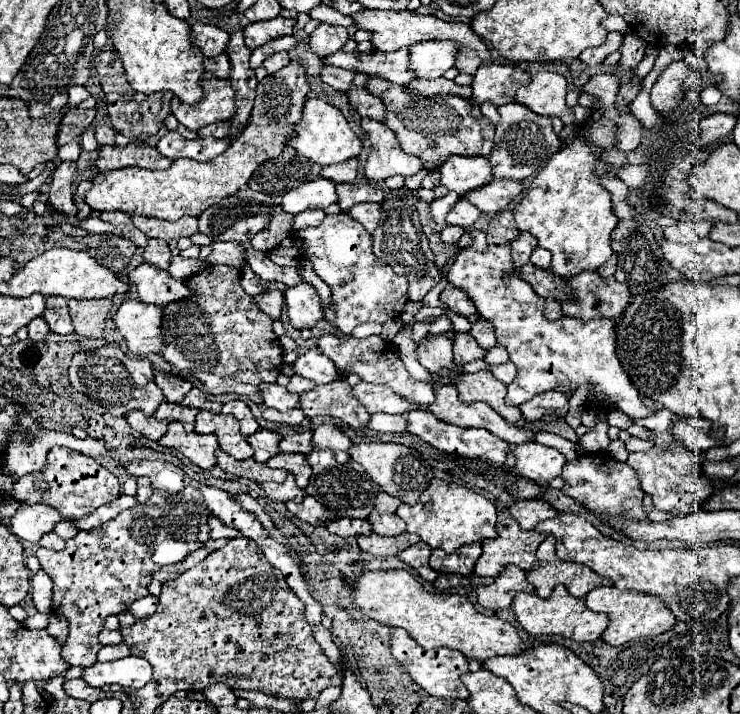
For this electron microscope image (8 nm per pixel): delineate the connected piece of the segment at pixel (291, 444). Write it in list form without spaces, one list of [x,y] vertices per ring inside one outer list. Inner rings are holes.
[[[294,432],[280,440],[280,452],[312,452],[312,432]]]

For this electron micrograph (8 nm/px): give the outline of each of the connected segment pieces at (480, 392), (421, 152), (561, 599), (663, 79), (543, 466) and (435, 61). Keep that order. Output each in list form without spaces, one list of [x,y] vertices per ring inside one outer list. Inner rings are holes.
[[[490,372],[466,374],[466,376],[462,376],[462,380],[458,380],[456,388],[458,388],[458,398],[462,398],[464,404],[486,402],[508,424],[516,424],[522,418],[522,412],[516,406],[506,406],[504,404],[506,386],[502,382],[498,382]]]
[[[370,78],[366,90],[386,104],[386,126],[396,132],[396,138],[406,154],[414,154],[424,162],[424,168],[438,168],[450,154],[488,156],[494,146],[494,126],[482,116],[480,108],[460,96],[422,98],[404,92],[402,86],[384,78]]]
[[[558,584],[550,598],[518,592],[514,596],[514,614],[516,614],[516,620],[522,624],[522,628],[534,638],[554,634],[554,636],[576,640],[576,642],[592,642],[592,640],[598,640],[602,632],[608,628],[608,616],[590,612],[582,598],[574,598],[568,594],[564,584]]]
[[[684,60],[672,62],[660,72],[650,95],[652,106],[660,114],[670,114],[684,102],[686,90],[682,88],[682,84],[686,82],[688,76],[690,76],[690,68]]]
[[[518,444],[514,448],[516,456],[516,472],[528,480],[534,480],[536,484],[548,484],[550,480],[558,478],[562,472],[562,466],[566,458],[544,444]]]
[[[418,42],[410,46],[410,72],[416,78],[434,80],[454,66],[456,44],[444,42]]]

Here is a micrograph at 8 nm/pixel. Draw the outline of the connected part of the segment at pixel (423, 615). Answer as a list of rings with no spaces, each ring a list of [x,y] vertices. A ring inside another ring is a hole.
[[[376,570],[362,574],[354,584],[354,604],[364,616],[380,624],[404,628],[426,650],[446,646],[478,662],[506,654],[522,654],[522,638],[512,624],[498,616],[480,614],[466,596],[426,592],[408,570]]]

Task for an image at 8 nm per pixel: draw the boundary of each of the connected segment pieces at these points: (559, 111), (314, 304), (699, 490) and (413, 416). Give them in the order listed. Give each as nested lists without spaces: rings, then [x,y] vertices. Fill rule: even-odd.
[[[538,72],[528,86],[516,92],[516,102],[542,116],[558,116],[564,124],[574,124],[574,112],[566,104],[566,78],[556,72]]]
[[[298,282],[296,286],[286,288],[284,300],[288,306],[288,318],[294,328],[312,328],[322,318],[320,298],[312,284]]]
[[[672,444],[666,450],[658,450],[654,446],[646,452],[632,452],[626,462],[640,474],[642,490],[652,498],[654,506],[658,510],[672,512],[674,516],[694,512],[696,506],[706,502],[712,492],[712,486],[706,482],[704,476],[700,476],[700,464],[704,462],[704,456],[692,454],[682,444]],[[652,484],[658,484],[658,488],[654,488]]]
[[[412,410],[408,414],[408,432],[416,434],[418,438],[422,438],[424,442],[428,442],[430,446],[444,450],[444,452],[456,452],[460,456],[466,458],[480,458],[484,462],[490,464],[502,464],[506,460],[506,452],[508,452],[508,444],[504,440],[500,440],[498,436],[490,434],[488,430],[478,430],[478,428],[460,428],[448,422],[438,420],[436,416],[432,416],[432,412],[426,410]]]

